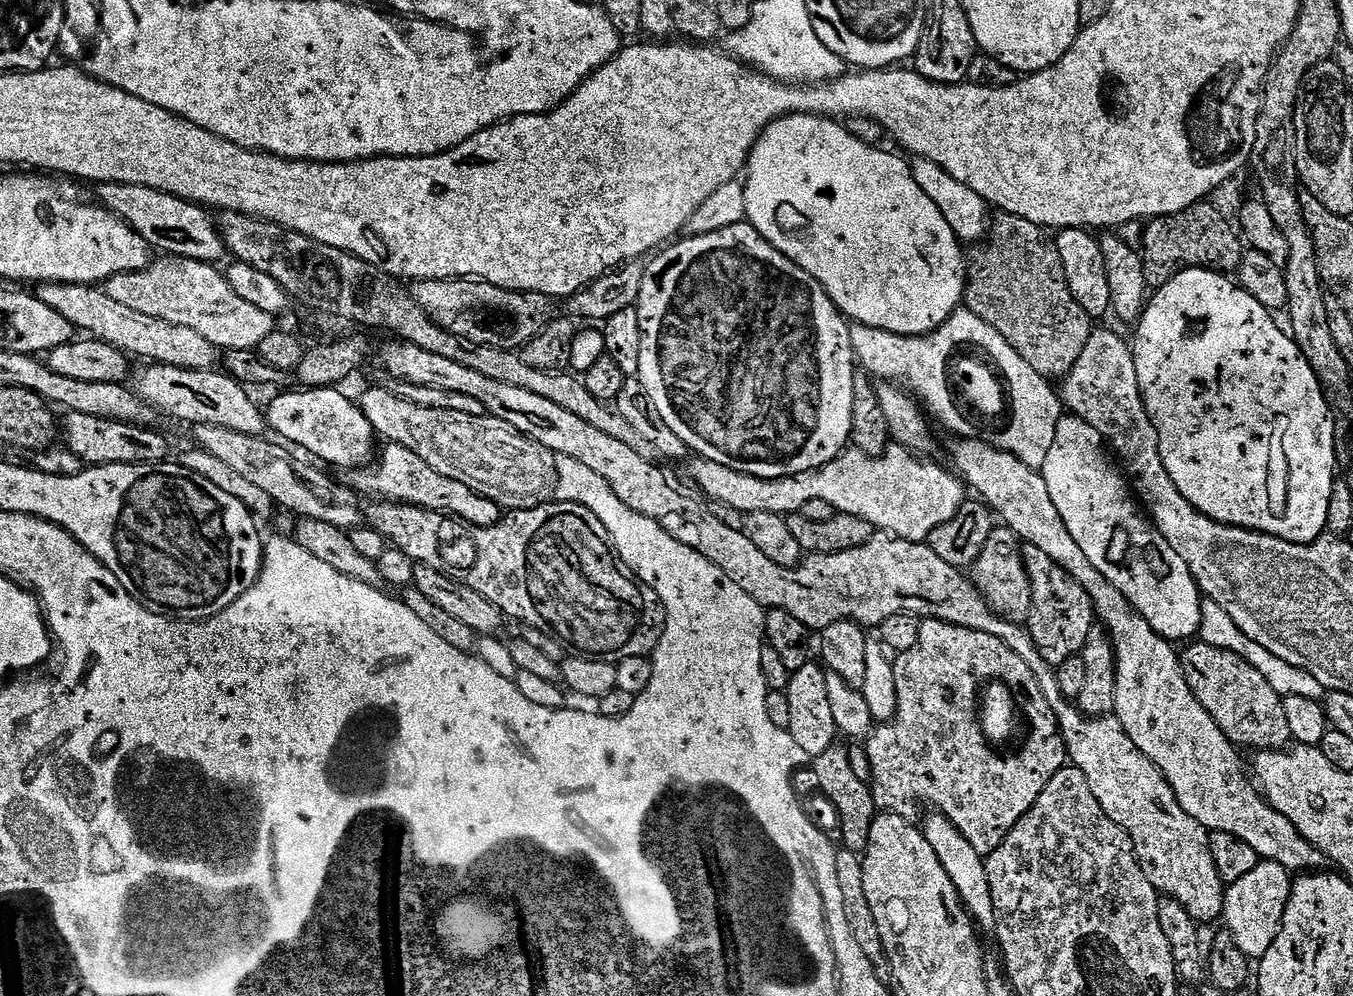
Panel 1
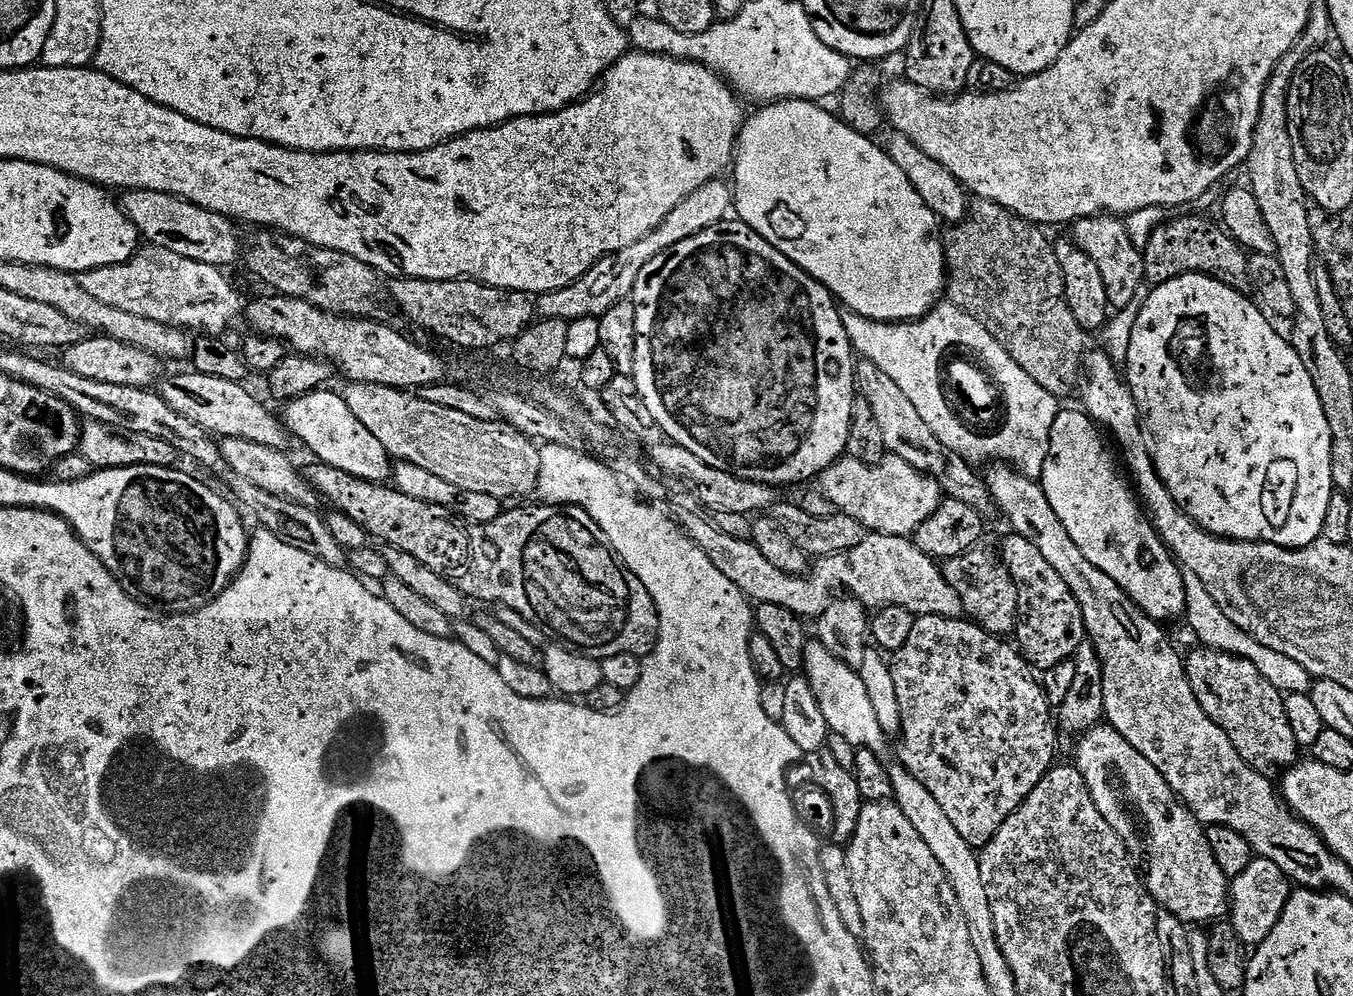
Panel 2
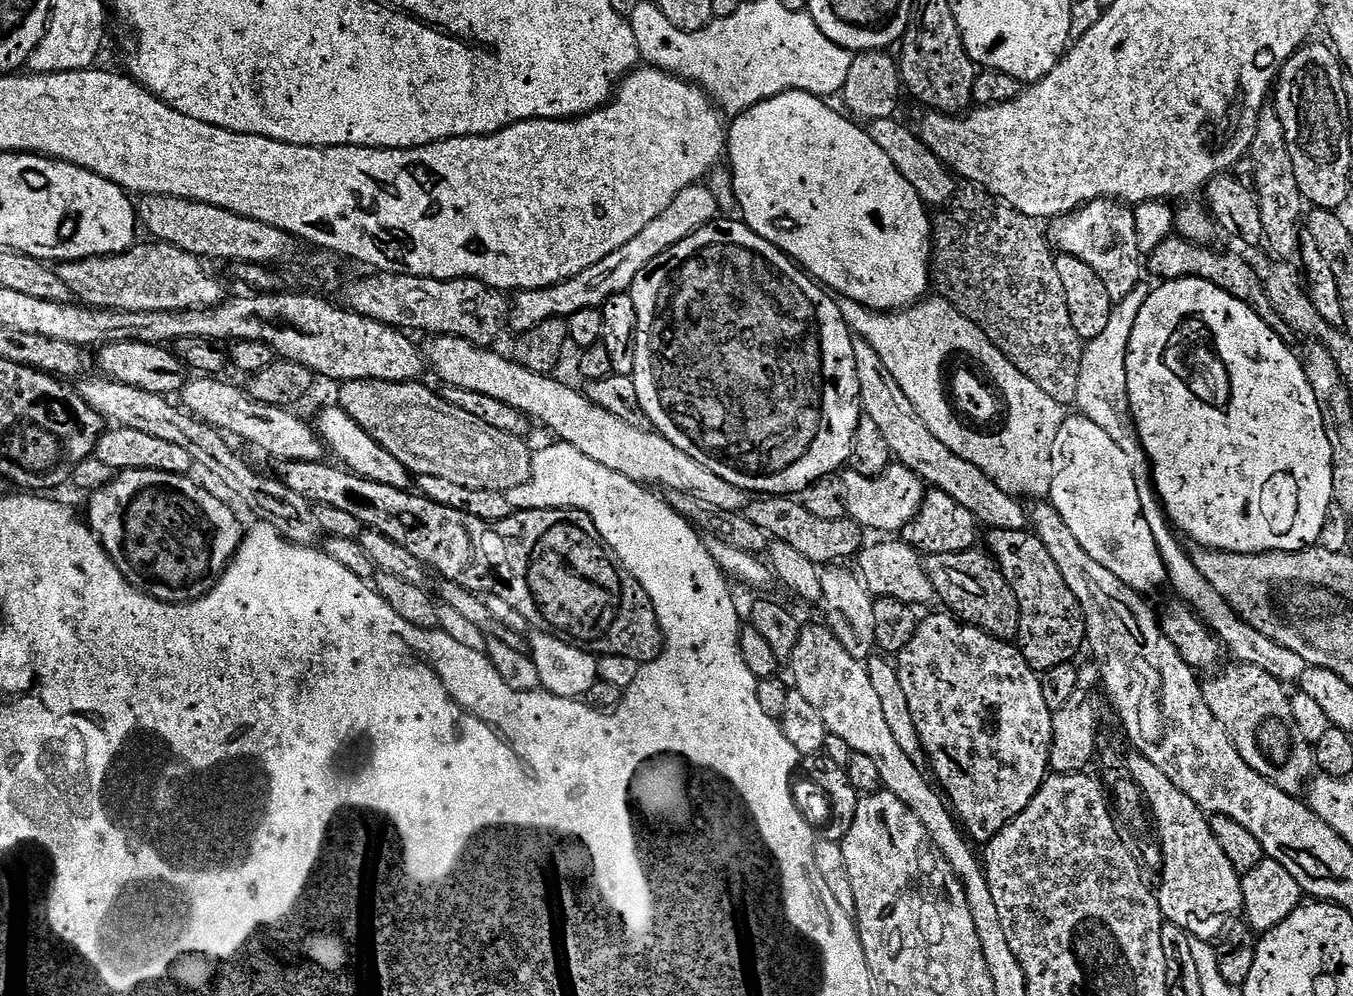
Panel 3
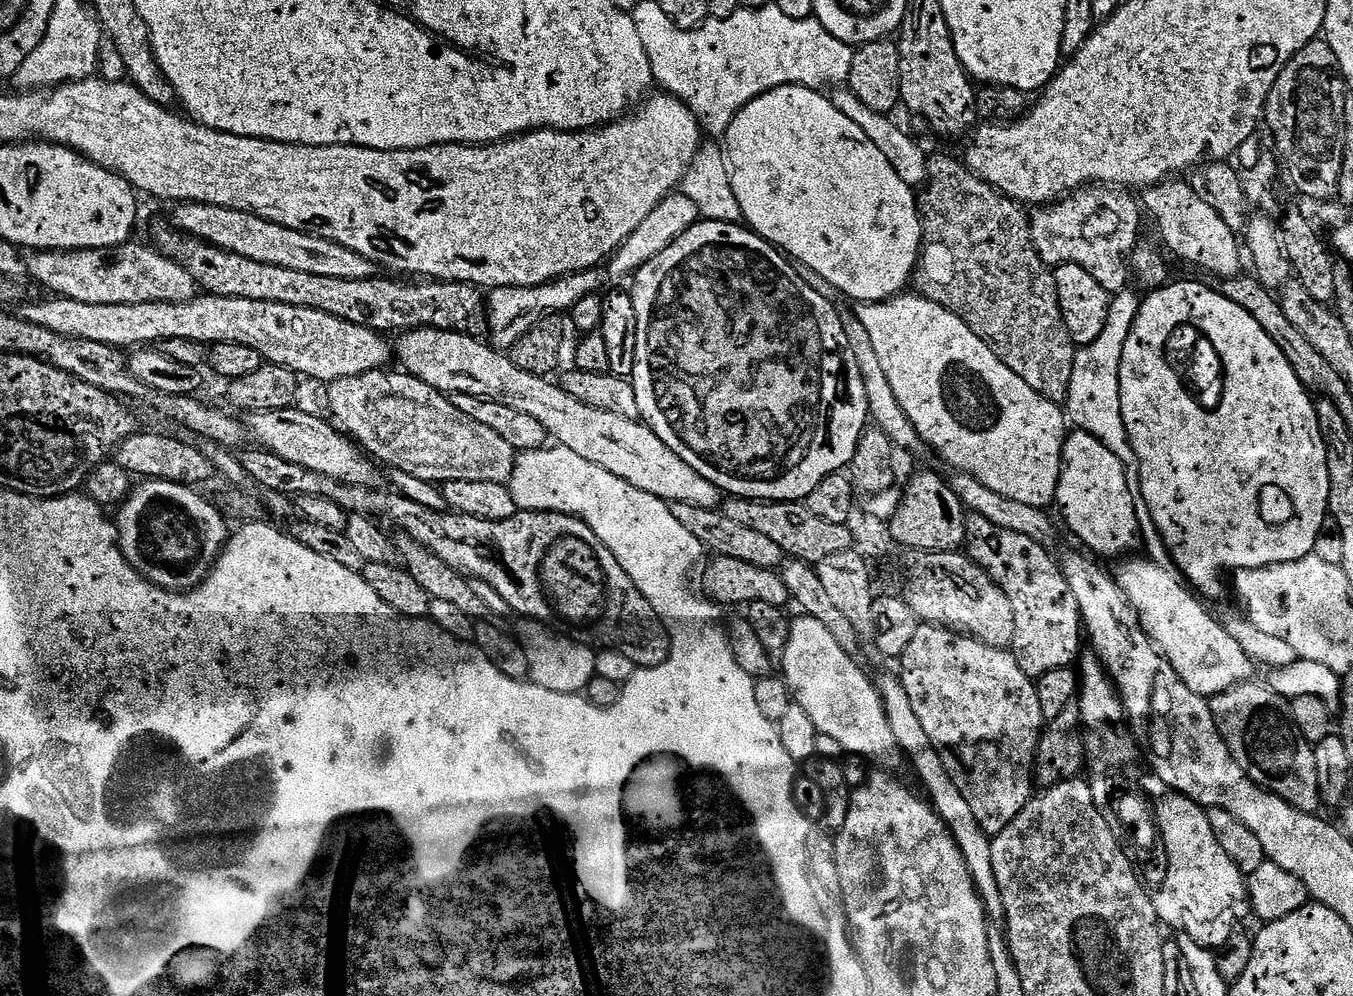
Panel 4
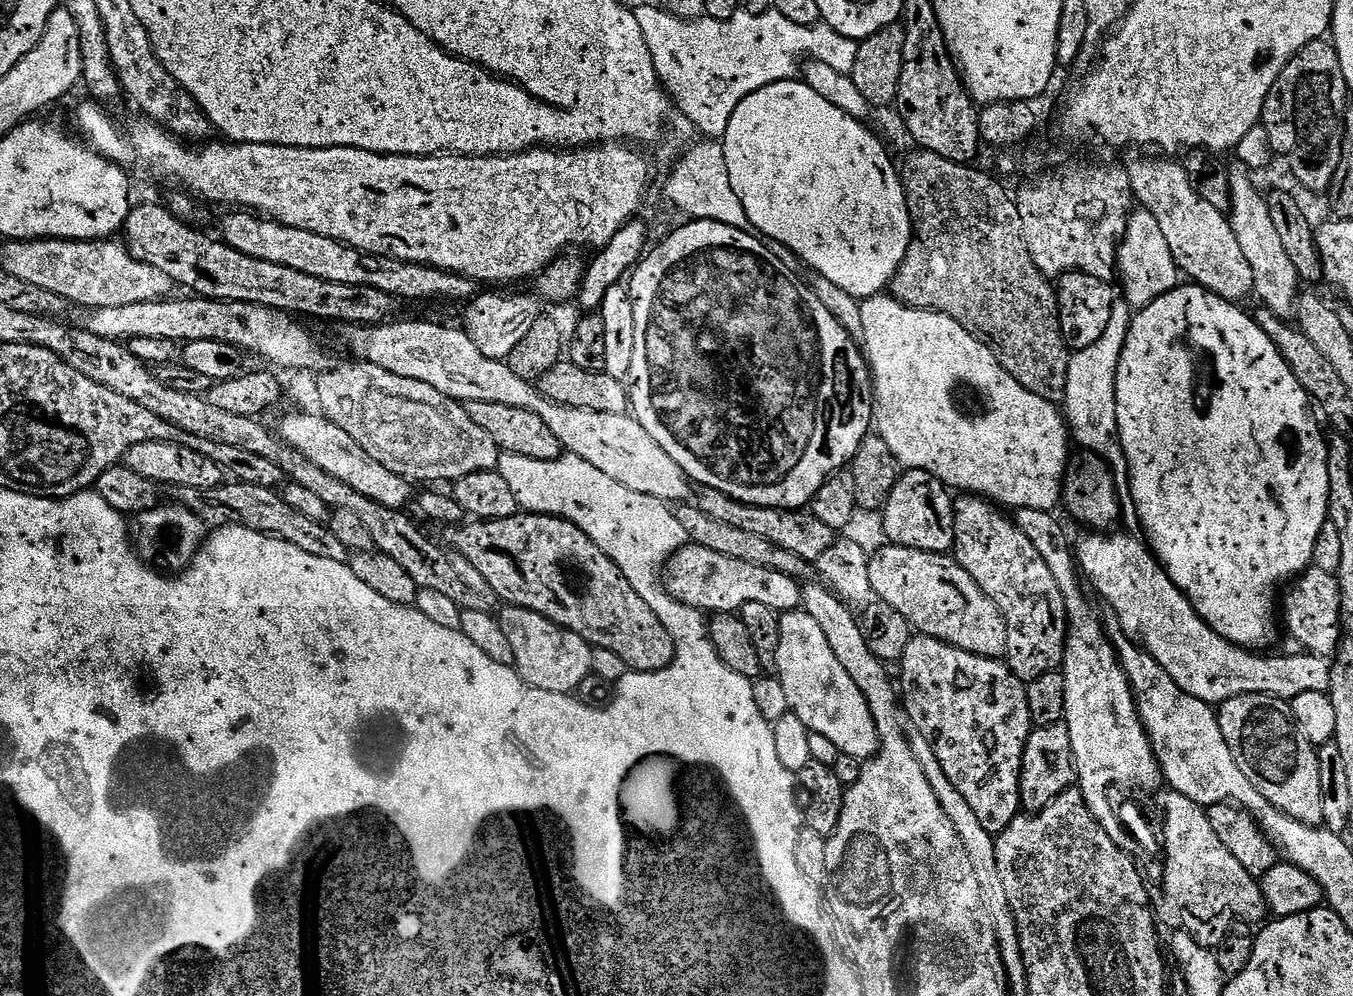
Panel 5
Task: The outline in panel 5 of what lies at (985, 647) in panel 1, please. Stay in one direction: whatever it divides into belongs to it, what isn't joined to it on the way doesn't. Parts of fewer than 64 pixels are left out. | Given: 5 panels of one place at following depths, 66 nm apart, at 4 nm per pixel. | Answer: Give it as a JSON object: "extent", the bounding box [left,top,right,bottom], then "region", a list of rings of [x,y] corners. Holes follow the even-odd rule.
{"extent":[898,634,1034,837],"region":[[[919,634],[913,635],[906,646],[904,657],[898,661],[898,668],[902,708],[906,716],[908,711],[908,716],[912,719],[911,727],[920,730],[927,742],[930,742],[947,777],[954,782],[966,801],[970,802],[970,807],[982,822],[983,829],[992,837],[999,836],[1021,811],[1022,758],[1028,736],[1034,727],[1030,718],[1030,704],[1026,702],[1028,690],[1025,681],[1017,678],[1003,659],[991,660],[958,646],[950,646],[938,638]]]}

